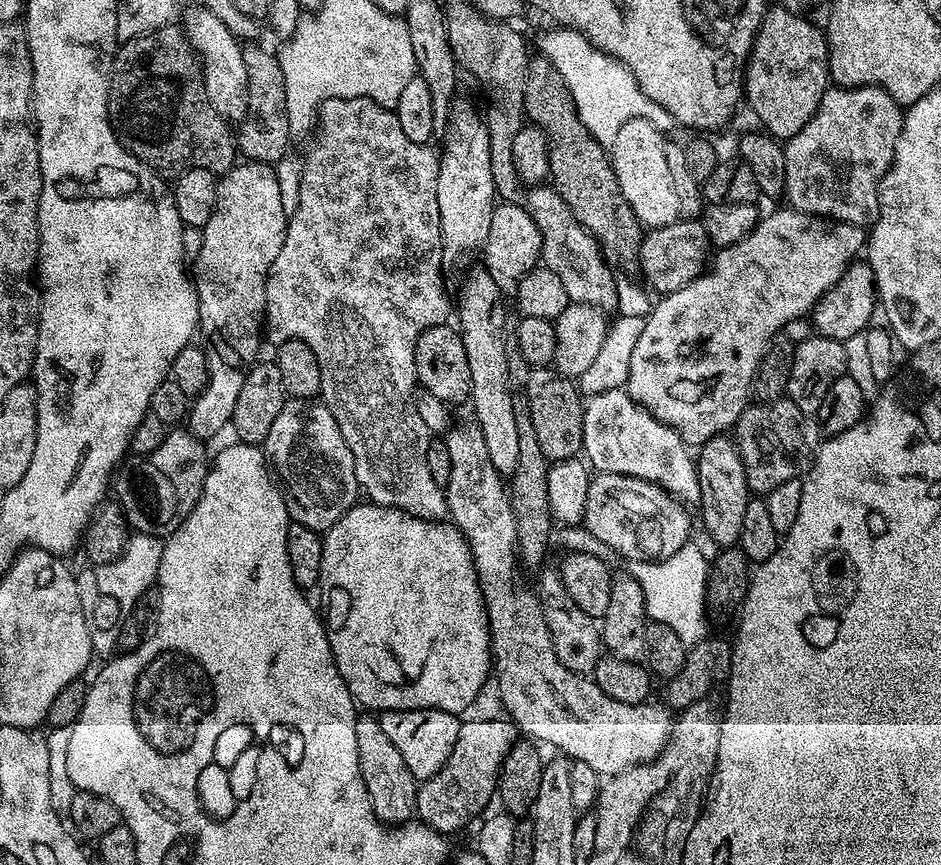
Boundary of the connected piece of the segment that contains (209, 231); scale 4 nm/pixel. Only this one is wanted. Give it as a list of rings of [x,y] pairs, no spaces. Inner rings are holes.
[[[240,162],[219,177],[214,214],[210,214],[210,222],[202,229],[204,237],[196,252],[194,271],[200,303],[198,328],[202,336],[204,332],[208,381],[199,396],[191,401],[186,417],[192,435],[205,442],[229,427],[234,402],[238,402],[249,368],[257,363],[265,327],[266,278],[270,266],[274,266],[274,258],[278,258],[278,250],[282,250],[288,217],[282,208],[273,165]]]

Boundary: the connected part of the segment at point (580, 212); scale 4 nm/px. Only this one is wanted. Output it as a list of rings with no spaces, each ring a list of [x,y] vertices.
[[[533,55],[524,75],[524,114],[546,134],[550,158],[551,187],[570,206],[574,218],[600,244],[604,259],[613,269],[628,268],[640,259],[640,242],[645,229],[626,202],[612,169],[605,145],[599,144],[582,126],[578,110],[562,74],[545,56]]]

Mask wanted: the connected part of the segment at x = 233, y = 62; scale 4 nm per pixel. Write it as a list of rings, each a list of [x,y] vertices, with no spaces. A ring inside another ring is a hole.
[[[199,6],[189,7],[183,13],[182,27],[188,44],[200,61],[210,106],[214,106],[214,110],[218,110],[218,114],[226,122],[243,120],[248,112],[248,75],[244,48],[238,43],[238,37],[218,18],[218,14]]]

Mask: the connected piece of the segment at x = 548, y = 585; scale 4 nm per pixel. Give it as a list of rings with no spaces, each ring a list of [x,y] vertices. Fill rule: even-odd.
[[[555,567],[547,568],[539,573],[541,576],[537,578],[536,584],[534,583],[534,591],[540,599],[544,621],[554,642],[554,650],[562,666],[566,666],[570,671],[581,674],[595,673],[596,663],[600,661],[602,655],[601,629],[597,621],[584,613],[578,602],[574,602],[574,598],[570,598],[559,571]]]

